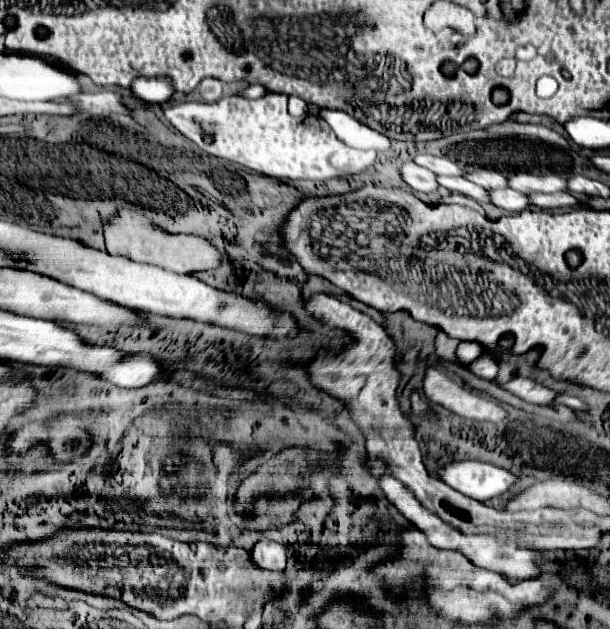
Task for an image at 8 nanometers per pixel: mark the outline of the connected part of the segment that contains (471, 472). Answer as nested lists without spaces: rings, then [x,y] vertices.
[[[481,461],[443,463],[435,473],[443,483],[475,501],[487,501],[501,495],[515,483],[515,477],[509,471]]]

